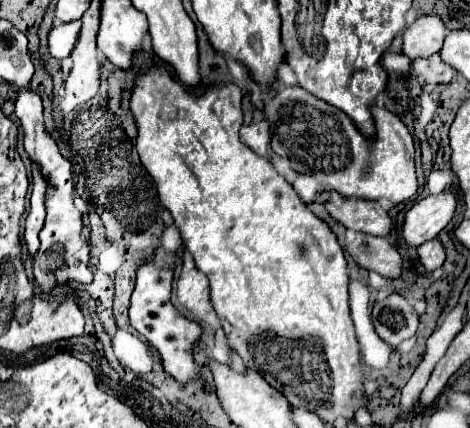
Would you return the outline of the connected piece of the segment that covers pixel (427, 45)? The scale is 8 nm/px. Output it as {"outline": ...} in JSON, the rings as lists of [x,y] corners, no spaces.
{"outline":[[[421,16],[403,32],[403,54],[411,60],[427,58],[441,50],[447,28],[437,16]]]}

